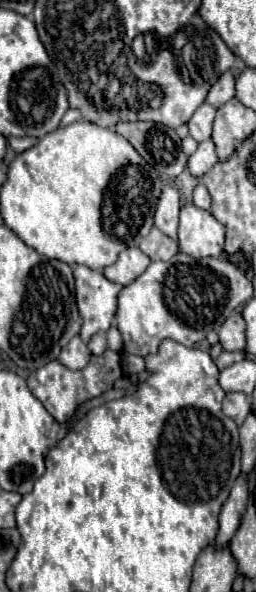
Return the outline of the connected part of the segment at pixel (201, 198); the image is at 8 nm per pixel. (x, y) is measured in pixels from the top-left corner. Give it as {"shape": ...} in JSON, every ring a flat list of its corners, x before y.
{"shape":[[197,184,197,186,195,186,195,190,193,190,193,202,195,202,195,206,199,206,199,208,203,208,203,210,209,210,209,206,211,206,211,196,209,196,205,184]]}

